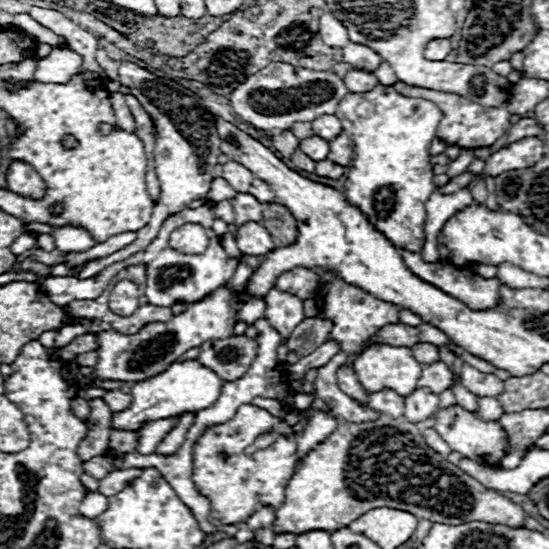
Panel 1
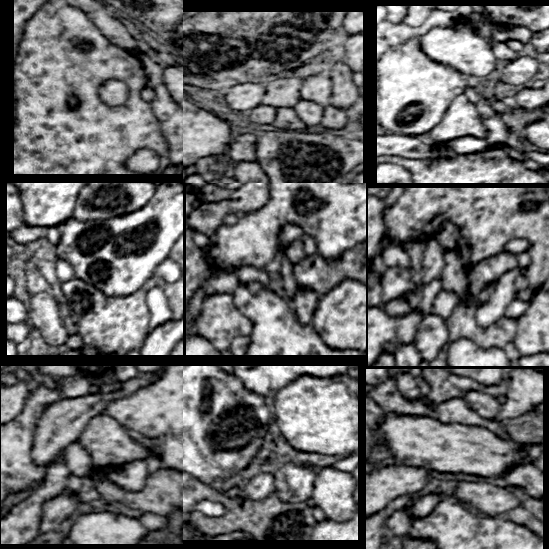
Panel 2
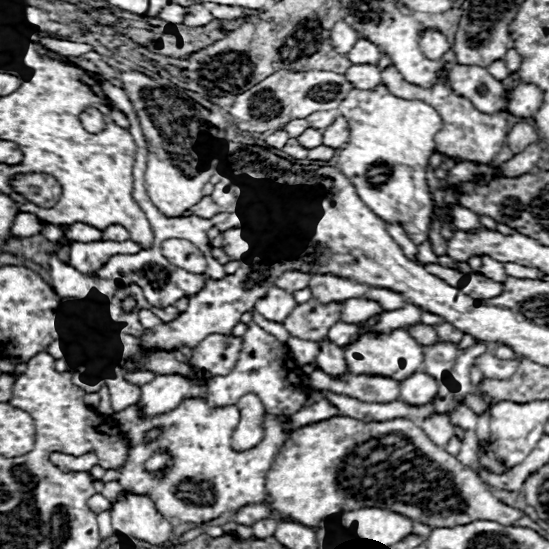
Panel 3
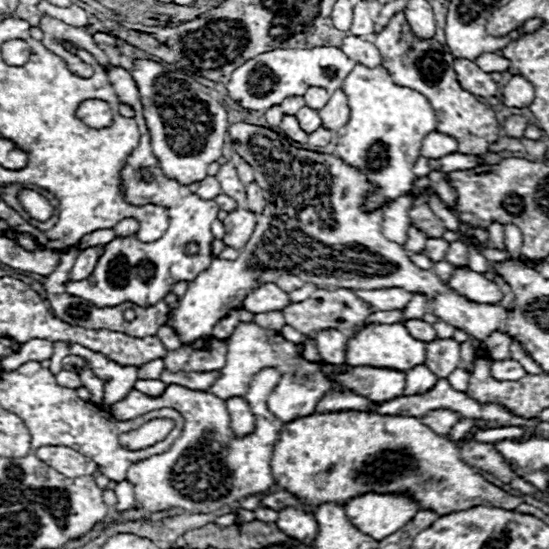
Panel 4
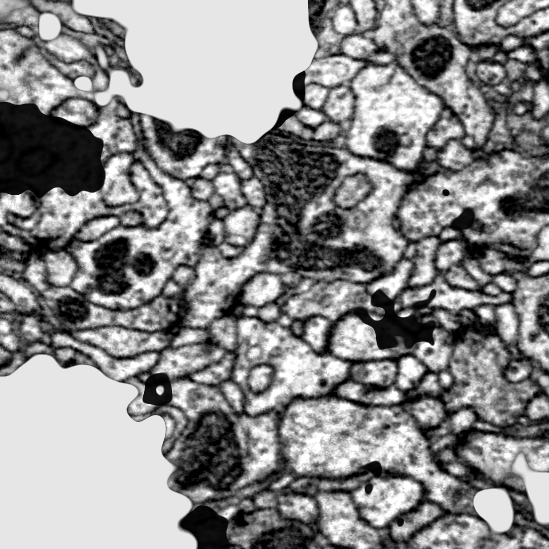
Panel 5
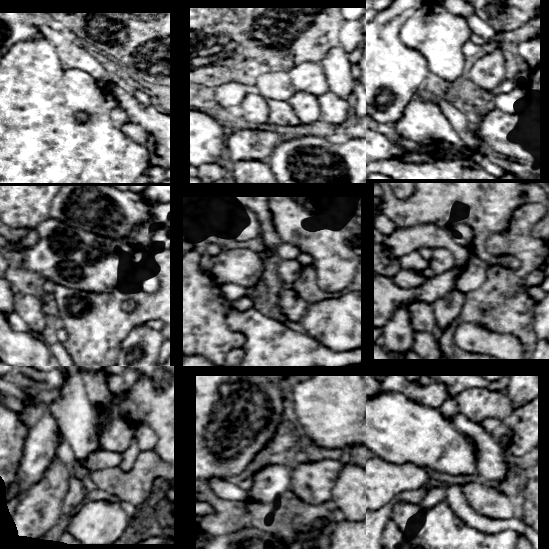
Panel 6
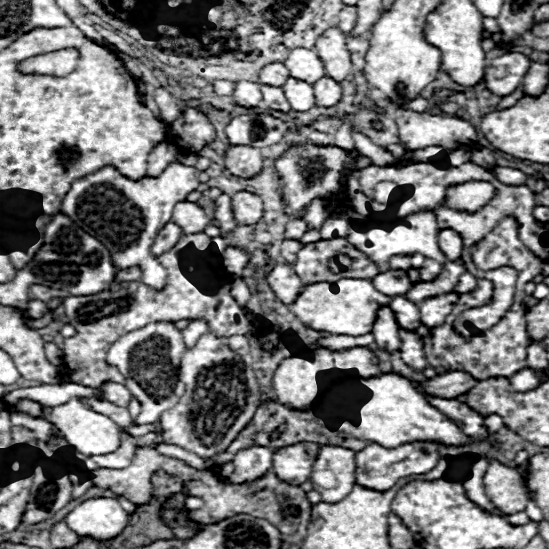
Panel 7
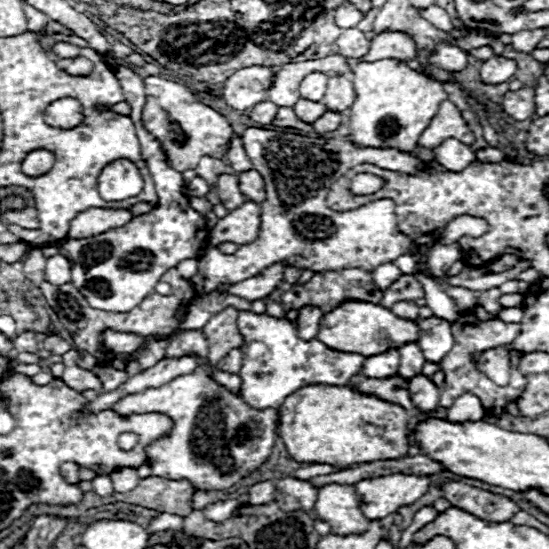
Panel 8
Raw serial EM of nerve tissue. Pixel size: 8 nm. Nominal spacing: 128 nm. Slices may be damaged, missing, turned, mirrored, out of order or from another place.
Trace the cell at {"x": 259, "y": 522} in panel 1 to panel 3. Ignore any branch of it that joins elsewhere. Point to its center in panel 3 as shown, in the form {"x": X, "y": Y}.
{"x": 249, "y": 514}

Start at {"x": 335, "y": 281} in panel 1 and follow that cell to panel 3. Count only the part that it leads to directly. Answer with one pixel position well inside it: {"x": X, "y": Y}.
{"x": 353, "y": 310}

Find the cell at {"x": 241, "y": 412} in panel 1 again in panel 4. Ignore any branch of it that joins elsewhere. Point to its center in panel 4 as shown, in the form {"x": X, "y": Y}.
{"x": 210, "y": 467}

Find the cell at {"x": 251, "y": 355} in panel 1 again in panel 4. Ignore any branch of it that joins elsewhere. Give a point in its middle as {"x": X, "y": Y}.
{"x": 207, "y": 356}

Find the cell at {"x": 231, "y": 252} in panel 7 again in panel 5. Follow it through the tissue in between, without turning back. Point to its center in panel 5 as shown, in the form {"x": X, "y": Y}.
{"x": 301, "y": 230}

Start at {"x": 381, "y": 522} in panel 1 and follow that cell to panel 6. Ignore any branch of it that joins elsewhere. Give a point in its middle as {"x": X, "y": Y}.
{"x": 378, "y": 483}

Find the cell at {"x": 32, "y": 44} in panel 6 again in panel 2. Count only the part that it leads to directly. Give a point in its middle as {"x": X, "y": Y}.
{"x": 58, "y": 154}

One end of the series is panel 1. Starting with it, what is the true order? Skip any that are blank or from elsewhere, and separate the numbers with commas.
1, 3, 4, 5, 8, 2, 6, 7

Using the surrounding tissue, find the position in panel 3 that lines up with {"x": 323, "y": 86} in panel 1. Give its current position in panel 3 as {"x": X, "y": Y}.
{"x": 325, "y": 90}

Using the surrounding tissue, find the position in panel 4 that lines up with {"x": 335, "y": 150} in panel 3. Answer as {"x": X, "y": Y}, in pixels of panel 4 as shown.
{"x": 332, "y": 146}

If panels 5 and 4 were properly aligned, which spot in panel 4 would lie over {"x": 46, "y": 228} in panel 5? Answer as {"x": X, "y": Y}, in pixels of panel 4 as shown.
{"x": 55, "y": 230}

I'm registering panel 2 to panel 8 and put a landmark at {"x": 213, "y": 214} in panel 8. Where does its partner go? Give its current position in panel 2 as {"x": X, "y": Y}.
{"x": 219, "y": 190}

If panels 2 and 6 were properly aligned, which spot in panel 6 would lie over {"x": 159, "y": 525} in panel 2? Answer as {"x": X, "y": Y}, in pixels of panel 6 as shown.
{"x": 143, "y": 516}

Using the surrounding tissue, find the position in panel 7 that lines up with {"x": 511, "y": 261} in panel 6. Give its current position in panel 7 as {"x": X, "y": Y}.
{"x": 500, "y": 270}

